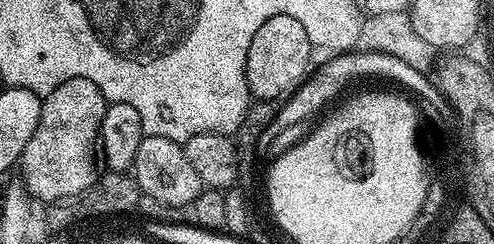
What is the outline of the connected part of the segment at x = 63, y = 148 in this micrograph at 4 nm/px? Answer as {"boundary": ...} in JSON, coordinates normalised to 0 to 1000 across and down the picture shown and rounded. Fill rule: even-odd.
{"boundary":[[[148,316],[121,340],[113,357],[113,373],[105,373],[97,393],[85,402],[81,504],[73,504],[73,537],[65,553],[65,570],[57,570],[57,602],[49,602],[40,664],[40,697],[45,693],[40,742],[63,811],[132,816],[138,799],[172,791],[190,754],[194,713],[200,705],[200,664],[194,656],[194,615],[202,594],[198,541],[206,516],[217,426],[215,398],[202,373],[202,357],[194,357],[194,340],[160,316]]]}

